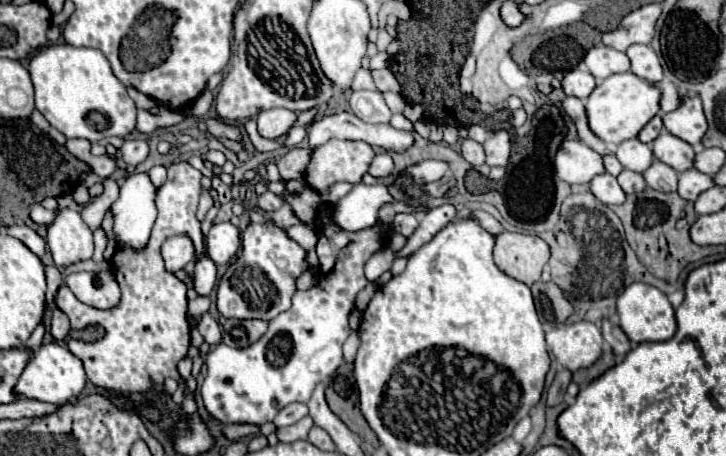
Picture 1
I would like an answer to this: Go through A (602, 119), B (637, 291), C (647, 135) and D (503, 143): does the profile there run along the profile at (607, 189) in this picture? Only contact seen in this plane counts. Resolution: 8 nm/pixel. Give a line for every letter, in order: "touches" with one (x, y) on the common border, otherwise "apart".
A: apart
B: apart
C: apart
D: apart

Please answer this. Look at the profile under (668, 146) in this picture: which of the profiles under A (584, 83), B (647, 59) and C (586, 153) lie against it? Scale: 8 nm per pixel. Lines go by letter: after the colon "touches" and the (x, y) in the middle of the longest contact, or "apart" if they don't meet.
A: apart
B: apart
C: apart

